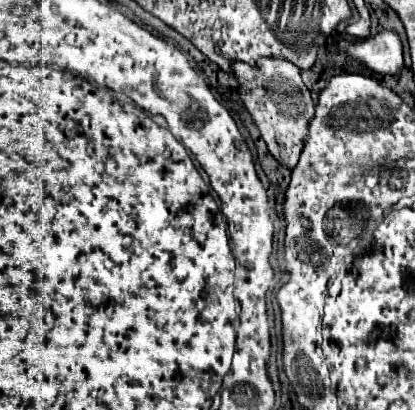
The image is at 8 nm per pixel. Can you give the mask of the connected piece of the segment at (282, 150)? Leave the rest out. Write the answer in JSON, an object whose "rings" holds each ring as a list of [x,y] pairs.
{"rings":[[[274,57],[260,59],[256,67],[250,67],[246,63],[234,63],[232,69],[240,83],[240,97],[254,117],[254,123],[258,125],[270,155],[288,169],[294,169],[294,165],[298,165],[302,145],[306,143],[308,123],[314,117],[314,101],[300,79],[300,69],[294,67],[294,63],[290,61]]]}

